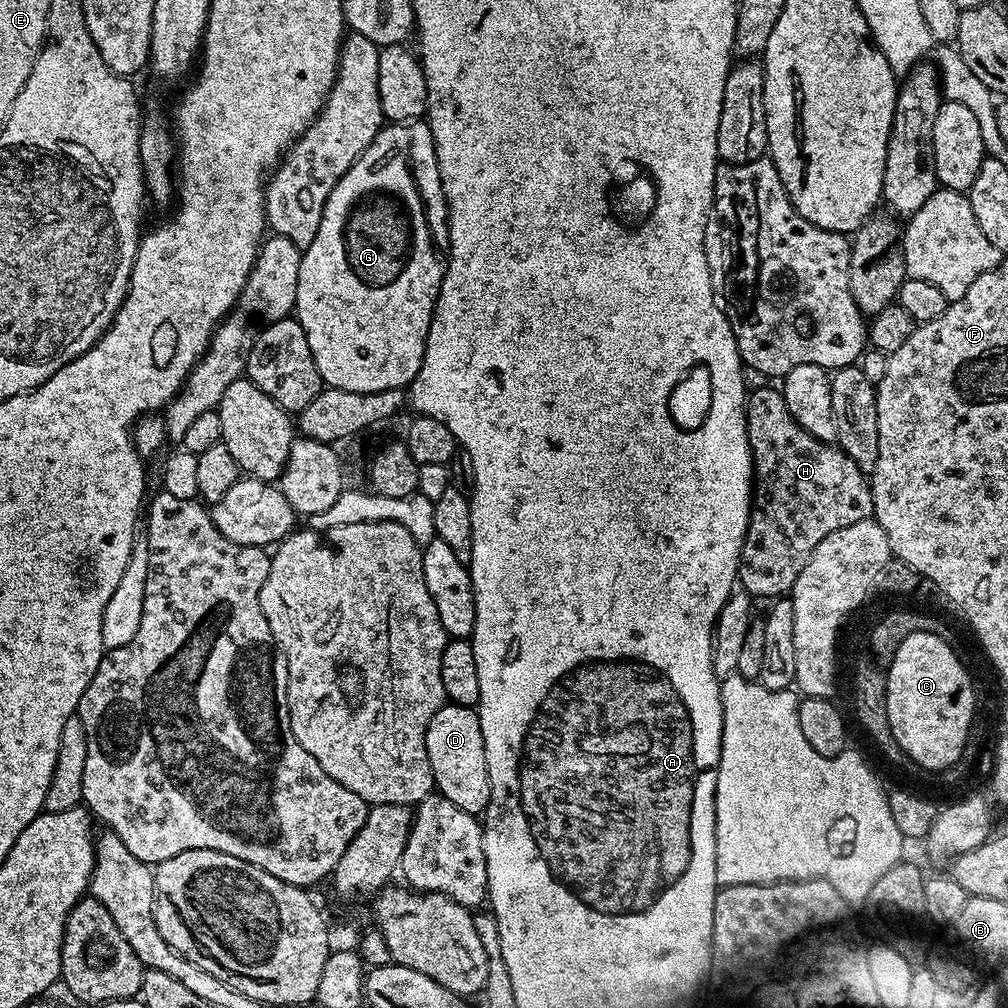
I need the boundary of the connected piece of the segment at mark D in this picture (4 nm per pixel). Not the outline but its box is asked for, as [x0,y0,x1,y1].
[426,704,490,817]

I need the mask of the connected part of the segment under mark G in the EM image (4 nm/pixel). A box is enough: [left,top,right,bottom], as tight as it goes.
[294,119,448,392]

